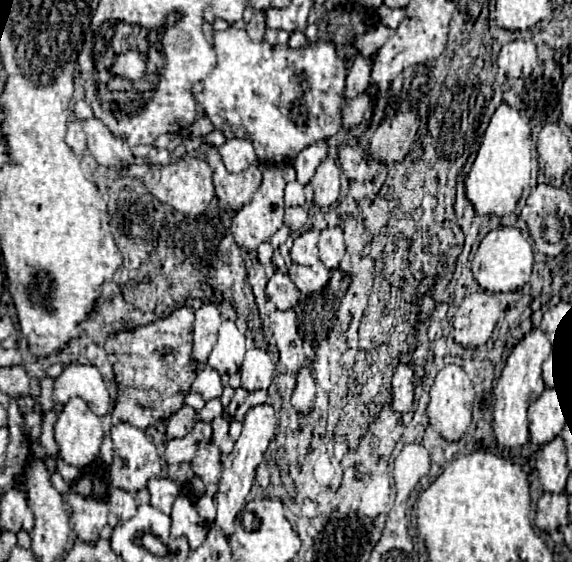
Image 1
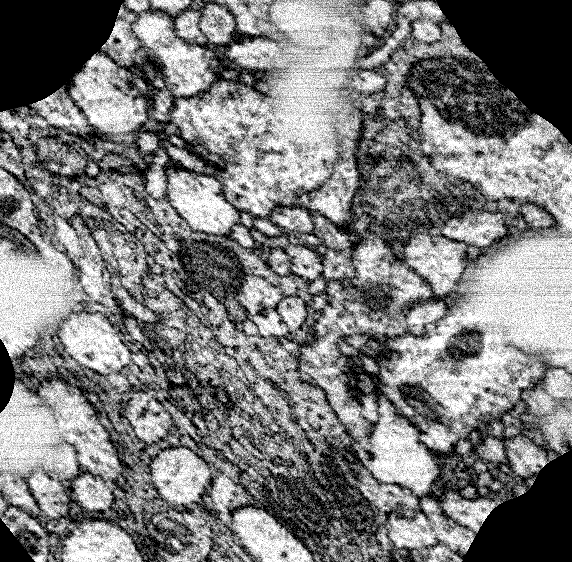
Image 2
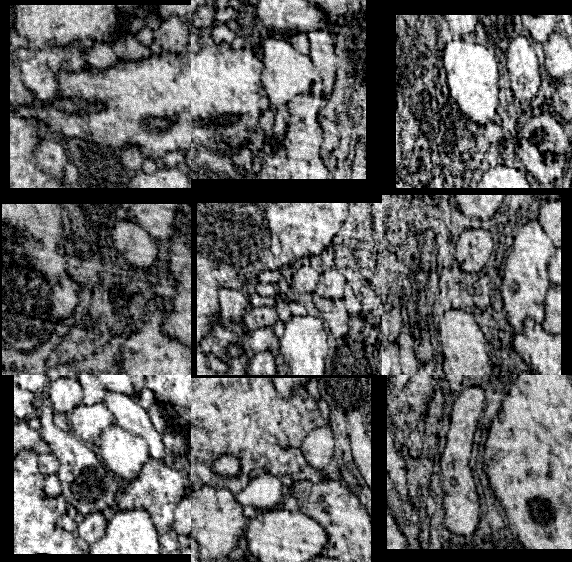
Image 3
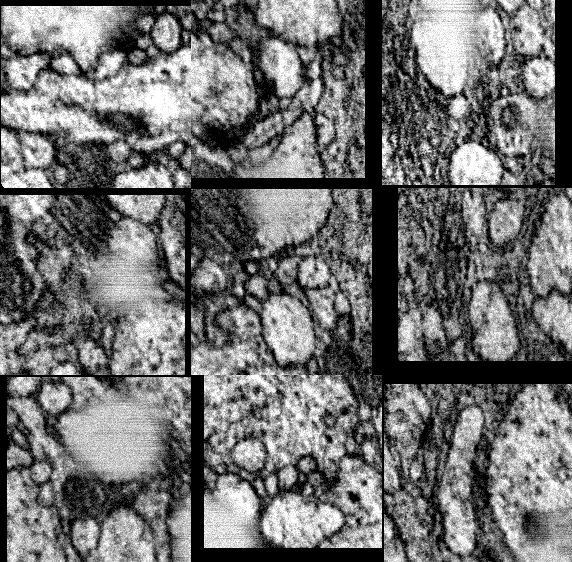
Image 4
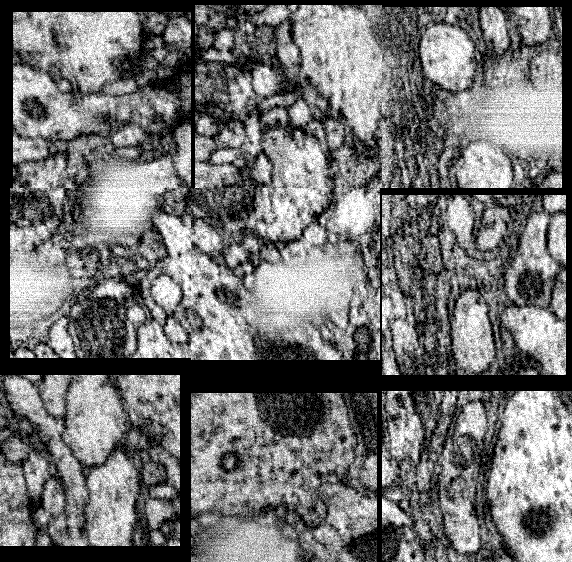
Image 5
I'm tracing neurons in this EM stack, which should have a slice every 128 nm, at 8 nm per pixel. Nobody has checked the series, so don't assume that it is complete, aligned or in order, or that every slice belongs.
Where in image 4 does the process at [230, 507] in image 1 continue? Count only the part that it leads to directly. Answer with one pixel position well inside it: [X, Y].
[288, 329]

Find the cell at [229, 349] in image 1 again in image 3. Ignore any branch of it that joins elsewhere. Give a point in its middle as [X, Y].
[233, 303]

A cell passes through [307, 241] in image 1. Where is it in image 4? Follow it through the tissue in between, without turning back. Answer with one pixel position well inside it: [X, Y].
[287, 269]

